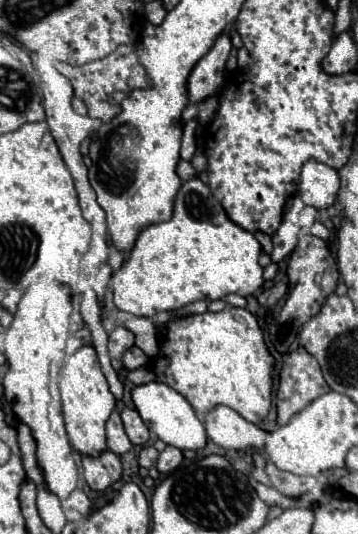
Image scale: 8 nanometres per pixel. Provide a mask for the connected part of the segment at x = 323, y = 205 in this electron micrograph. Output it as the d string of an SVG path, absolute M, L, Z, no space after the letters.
M307 161L301 171L299 197L305 205L315 209L327 209L335 203L339 191L339 175L335 169L319 163Z

